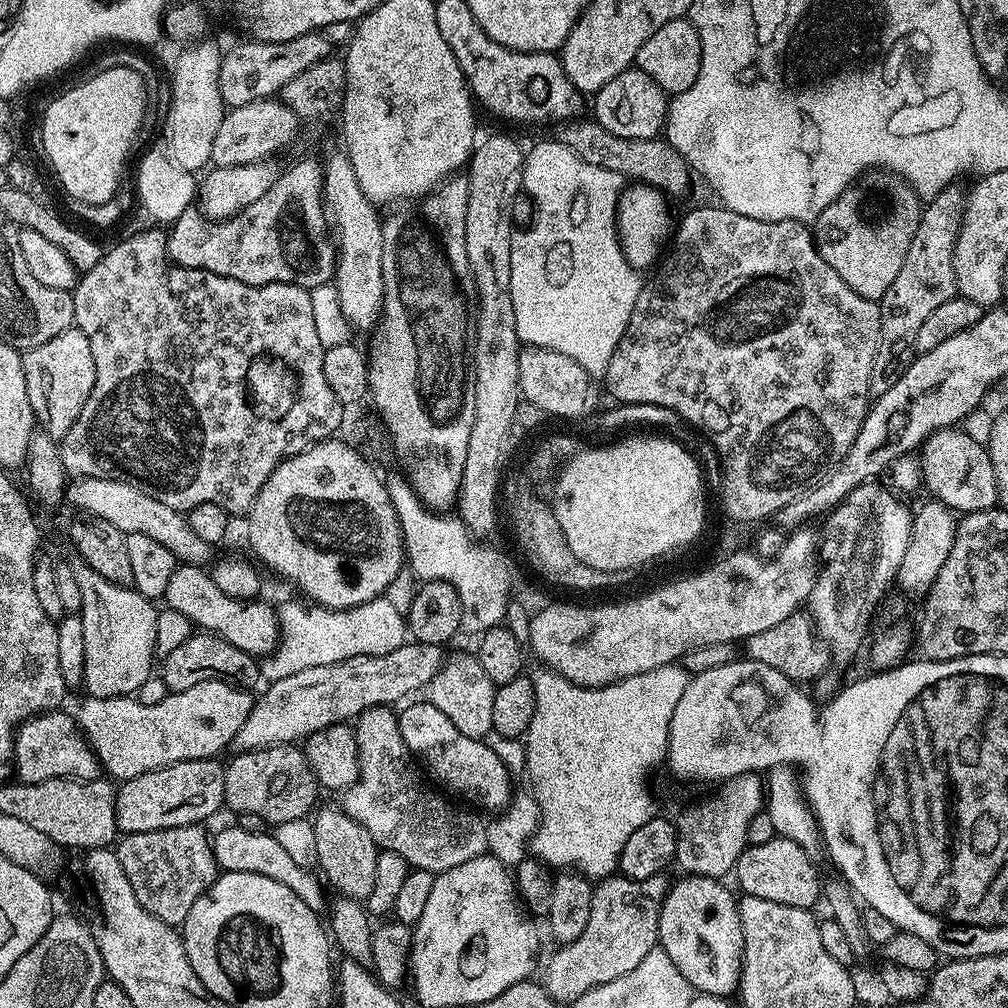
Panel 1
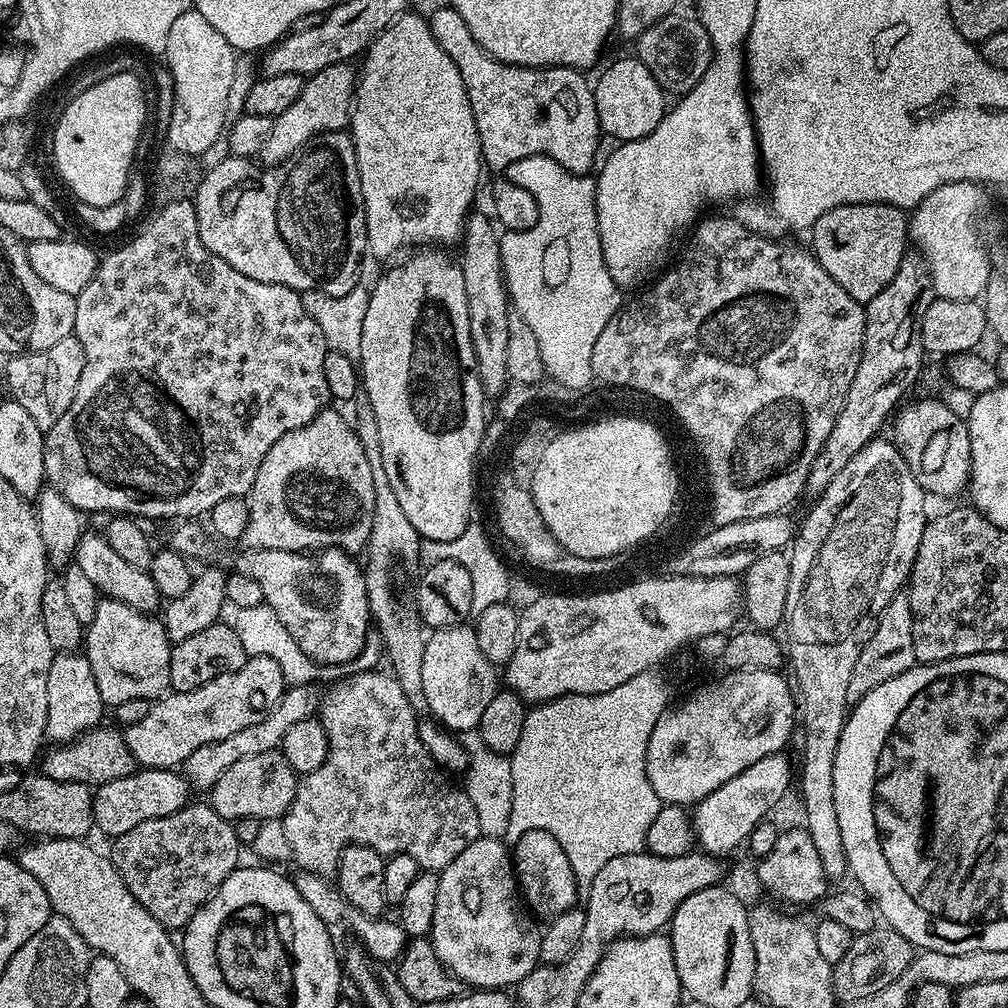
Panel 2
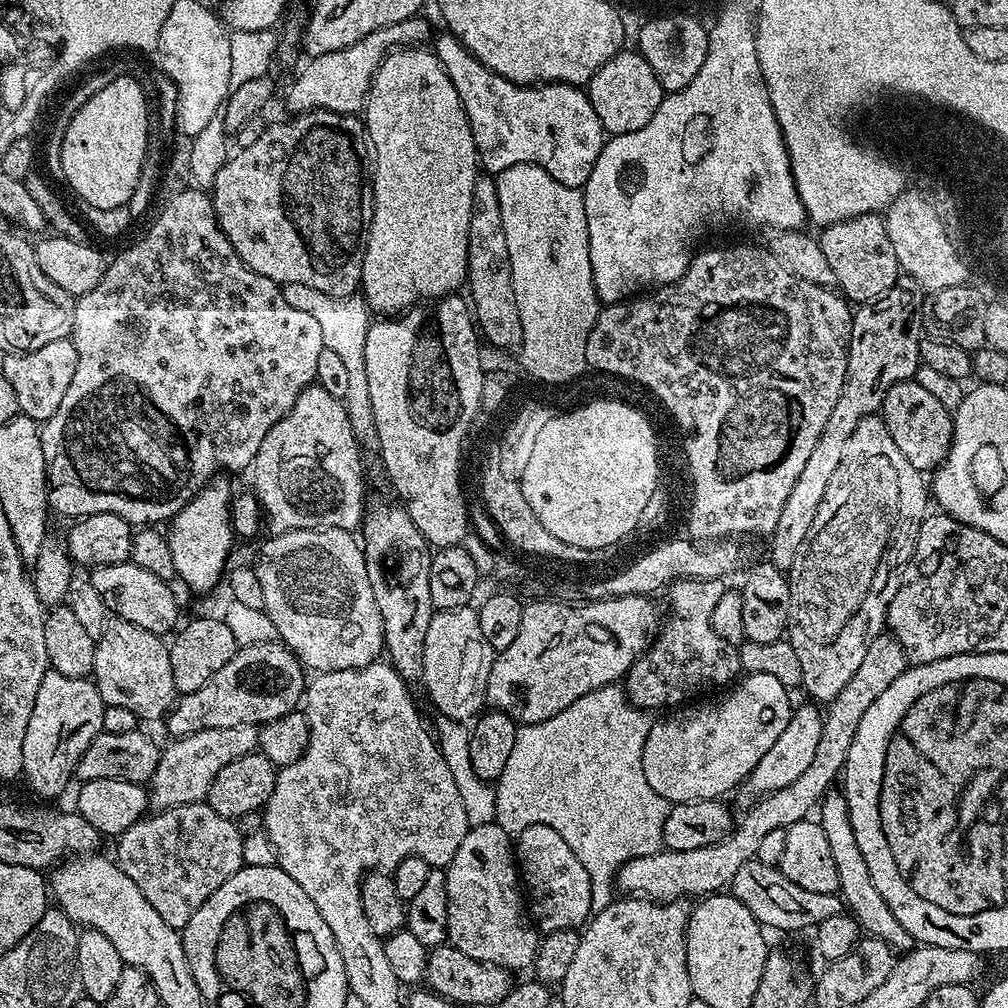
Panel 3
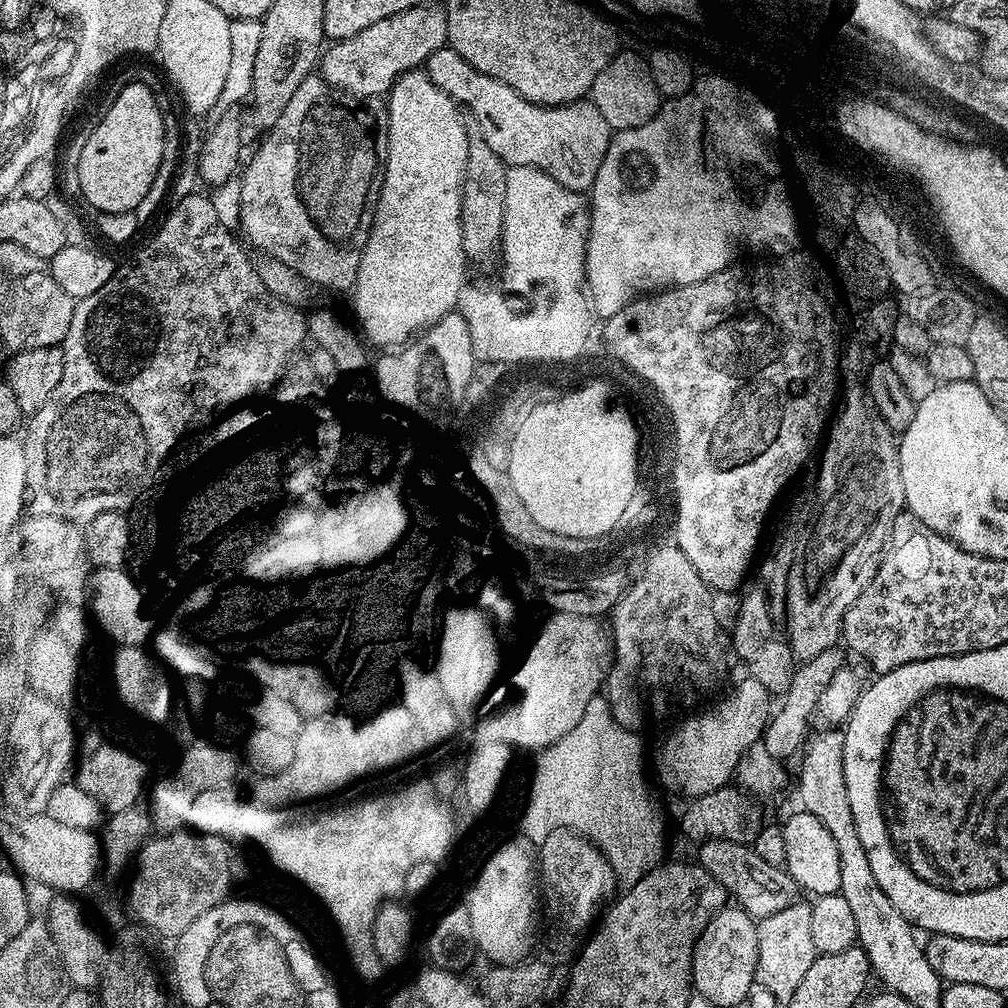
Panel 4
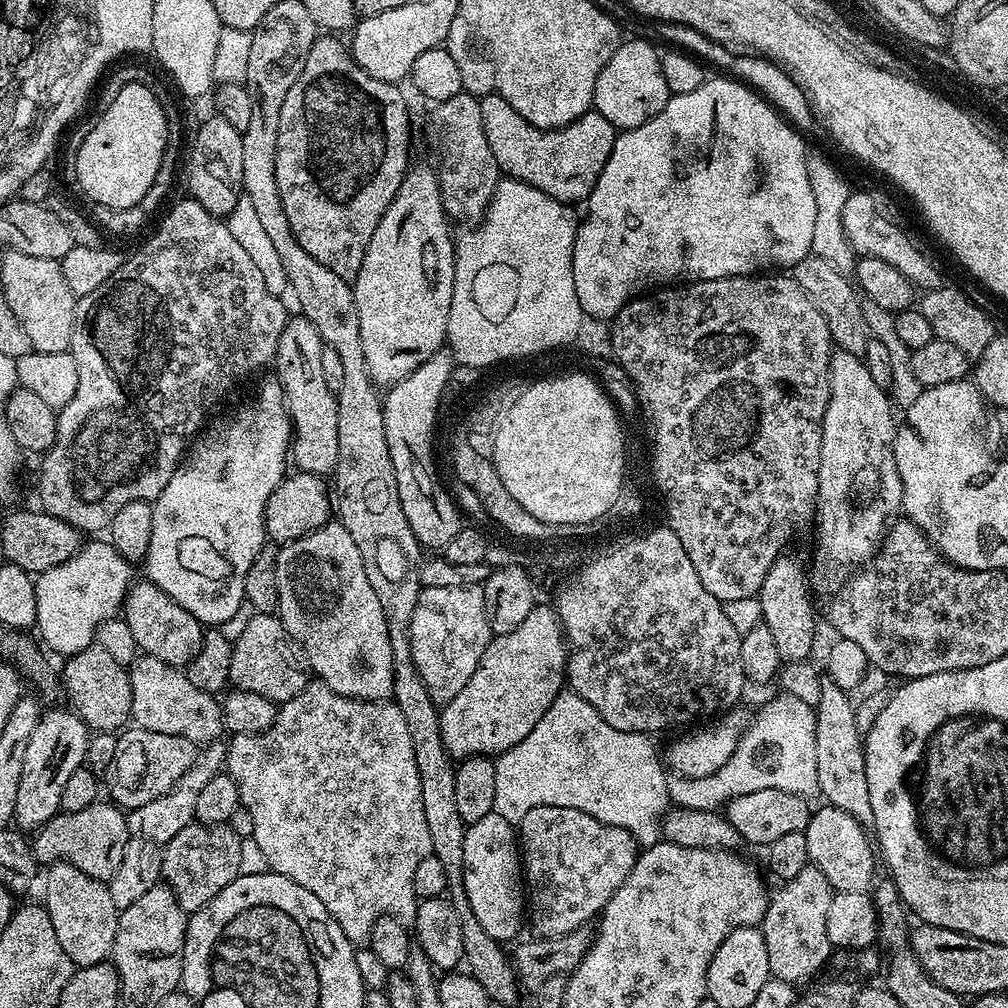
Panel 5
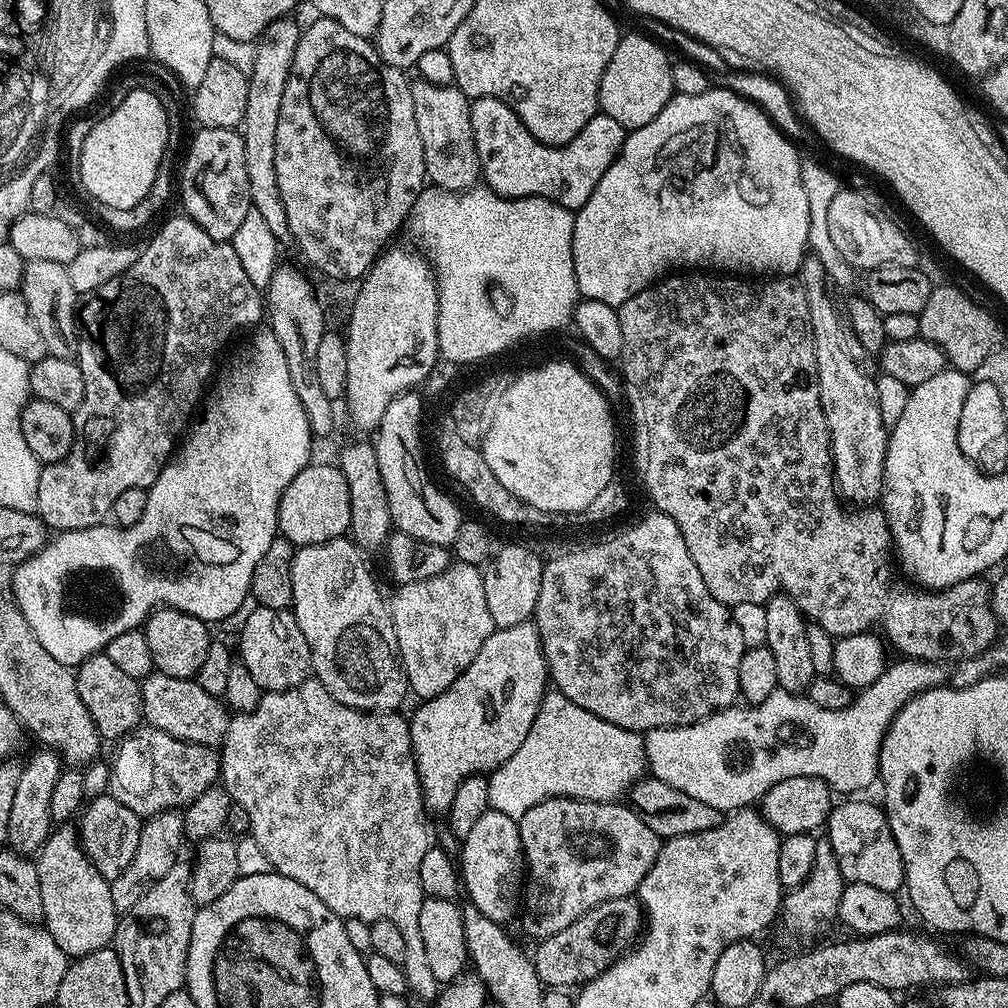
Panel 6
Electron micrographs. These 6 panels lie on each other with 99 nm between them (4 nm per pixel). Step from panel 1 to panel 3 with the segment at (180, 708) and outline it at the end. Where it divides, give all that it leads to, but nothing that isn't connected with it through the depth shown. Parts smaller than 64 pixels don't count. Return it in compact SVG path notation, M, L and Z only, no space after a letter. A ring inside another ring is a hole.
M250 645L242 647L242 658L240 658L242 662L240 664L238 664L238 658L230 658L230 662L226 662L226 666L222 666L222 670L218 670L218 674L214 674L214 678L210 678L210 682L206 682L206 686L202 686L193 692L183 693L177 699L166 720L169 737L179 738L194 734L198 730L222 730L226 726L242 726L243 724L263 726L282 718L289 712L297 711L306 687L306 669L300 663L299 658L295 657L294 662L276 666L276 668L282 670L282 674L286 678L292 680L290 682L292 686L288 686L288 690L278 698L266 698L264 702L262 700L258 702L258 698L252 698L246 692L240 694L240 690L232 690L232 680L234 680L236 672L240 672L244 668L244 649L250 652ZM234 659L236 662L234 662ZM252 704L264 704L264 706L252 706Z

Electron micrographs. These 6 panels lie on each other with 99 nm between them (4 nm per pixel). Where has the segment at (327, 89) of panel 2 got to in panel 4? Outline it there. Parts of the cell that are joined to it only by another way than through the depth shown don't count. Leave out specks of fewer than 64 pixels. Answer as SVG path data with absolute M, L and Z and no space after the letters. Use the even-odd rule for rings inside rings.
M421 2L416 8L402 10L398 14L390 14L390 18L382 18L382 22L374 22L374 26L366 26L366 30L358 30L345 40L329 43L323 49L318 61L319 75L327 84L352 98L380 98L392 89L392 84L403 72L419 69L425 60L434 54L434 50L448 44L448 19L443 7L436 8L428 2Z

